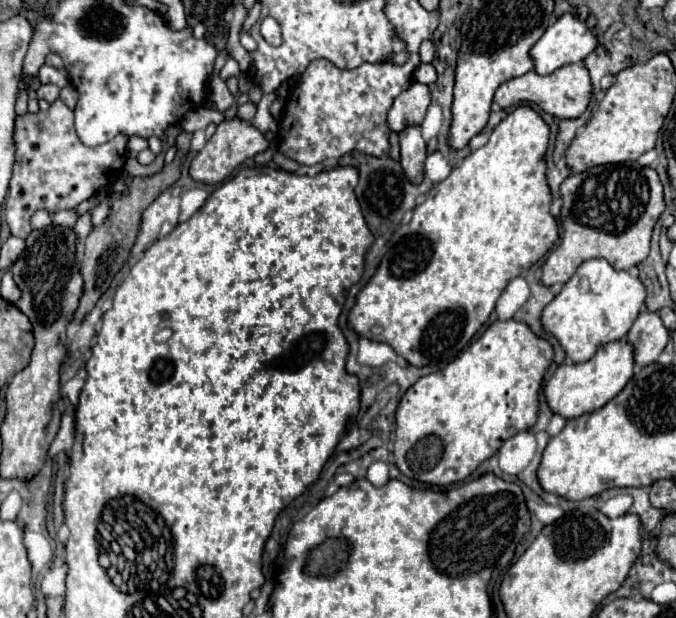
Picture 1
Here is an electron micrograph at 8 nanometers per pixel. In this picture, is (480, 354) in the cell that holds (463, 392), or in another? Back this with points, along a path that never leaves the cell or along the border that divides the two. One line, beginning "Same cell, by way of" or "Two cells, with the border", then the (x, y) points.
Same cell, by way of (480, 370), (480, 362)

